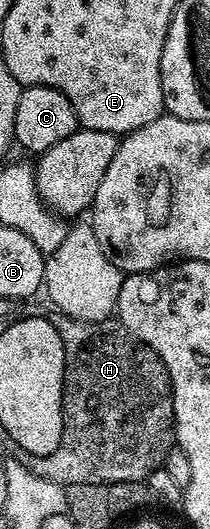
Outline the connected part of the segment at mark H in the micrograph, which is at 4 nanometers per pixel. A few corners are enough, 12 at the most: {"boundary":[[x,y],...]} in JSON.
{"boundary":[[58,312],[64,488],[143,482],[176,445],[171,377],[118,320]]}

